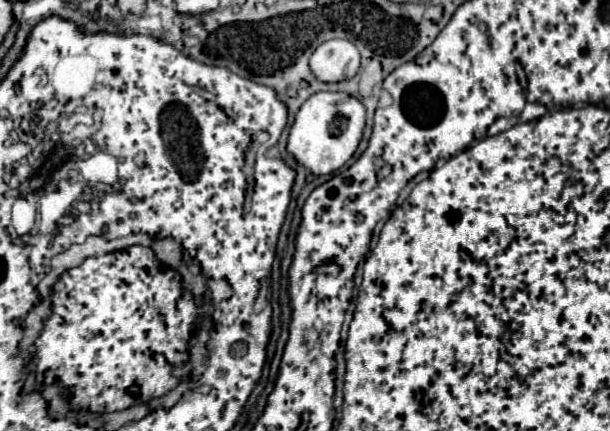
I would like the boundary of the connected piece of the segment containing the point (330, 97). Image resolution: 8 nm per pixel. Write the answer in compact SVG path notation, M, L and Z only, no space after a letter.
M321 91L311 95L299 109L295 123L289 131L287 151L299 165L309 169L313 175L329 175L341 169L355 153L365 127L365 107L359 99L347 93Z

